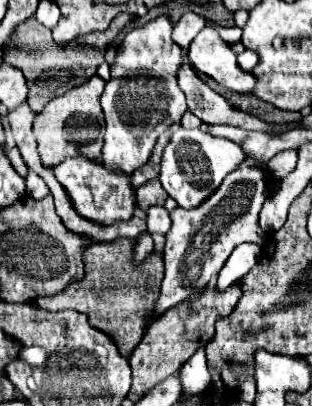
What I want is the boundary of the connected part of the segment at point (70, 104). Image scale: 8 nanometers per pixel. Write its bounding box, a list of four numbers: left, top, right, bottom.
[33,75,105,167]

